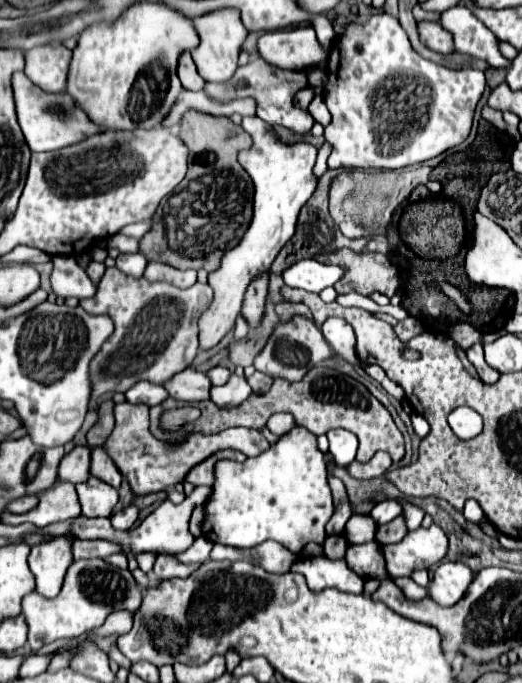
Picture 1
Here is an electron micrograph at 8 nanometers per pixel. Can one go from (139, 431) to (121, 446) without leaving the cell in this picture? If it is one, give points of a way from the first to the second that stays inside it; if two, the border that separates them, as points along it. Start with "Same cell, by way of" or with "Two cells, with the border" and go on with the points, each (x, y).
Same cell, by way of (125, 432)

